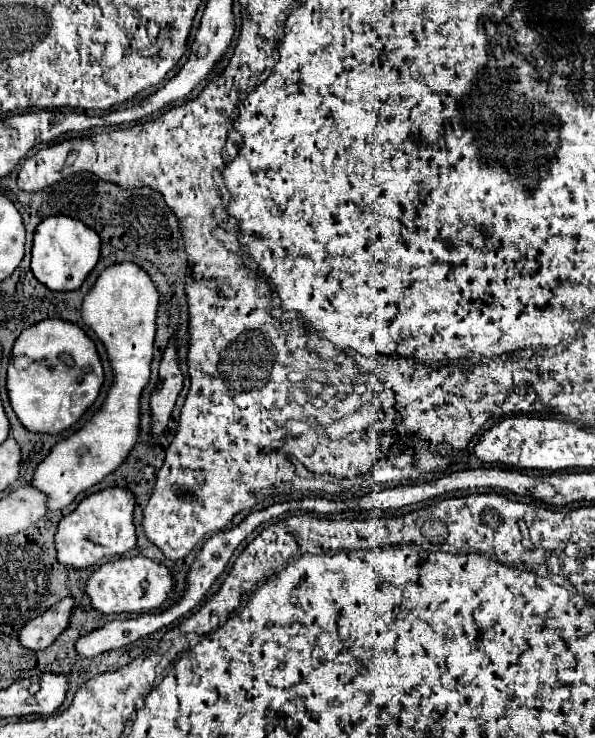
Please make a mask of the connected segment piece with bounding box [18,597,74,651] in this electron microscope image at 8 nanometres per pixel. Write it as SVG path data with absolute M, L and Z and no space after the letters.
M66 597L52 605L44 615L28 621L18 631L18 641L22 647L40 651L54 643L54 639L66 629L66 623L70 619L70 611L74 607L74 599Z

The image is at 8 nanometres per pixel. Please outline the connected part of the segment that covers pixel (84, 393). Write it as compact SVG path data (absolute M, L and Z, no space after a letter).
M44 319L22 331L14 341L6 389L16 417L28 431L54 435L74 425L96 401L102 381L104 371L96 345L74 323Z

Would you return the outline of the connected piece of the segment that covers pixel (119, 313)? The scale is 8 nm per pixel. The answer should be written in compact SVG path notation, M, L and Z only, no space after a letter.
M136 263L106 267L82 303L82 321L104 343L112 365L112 385L106 403L74 435L58 441L34 469L32 485L46 495L48 511L68 507L78 493L98 485L108 473L118 469L138 439L140 393L150 379L152 345L156 333L158 291L148 273Z

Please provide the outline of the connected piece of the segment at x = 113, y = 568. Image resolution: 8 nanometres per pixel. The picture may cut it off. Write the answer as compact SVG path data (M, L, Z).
M132 557L132 559L116 559L100 565L90 579L84 585L84 593L90 599L90 607L96 611L102 611L106 615L110 613L142 613L150 609L162 607L166 601L166 595L170 593L174 581L170 571L148 557Z

